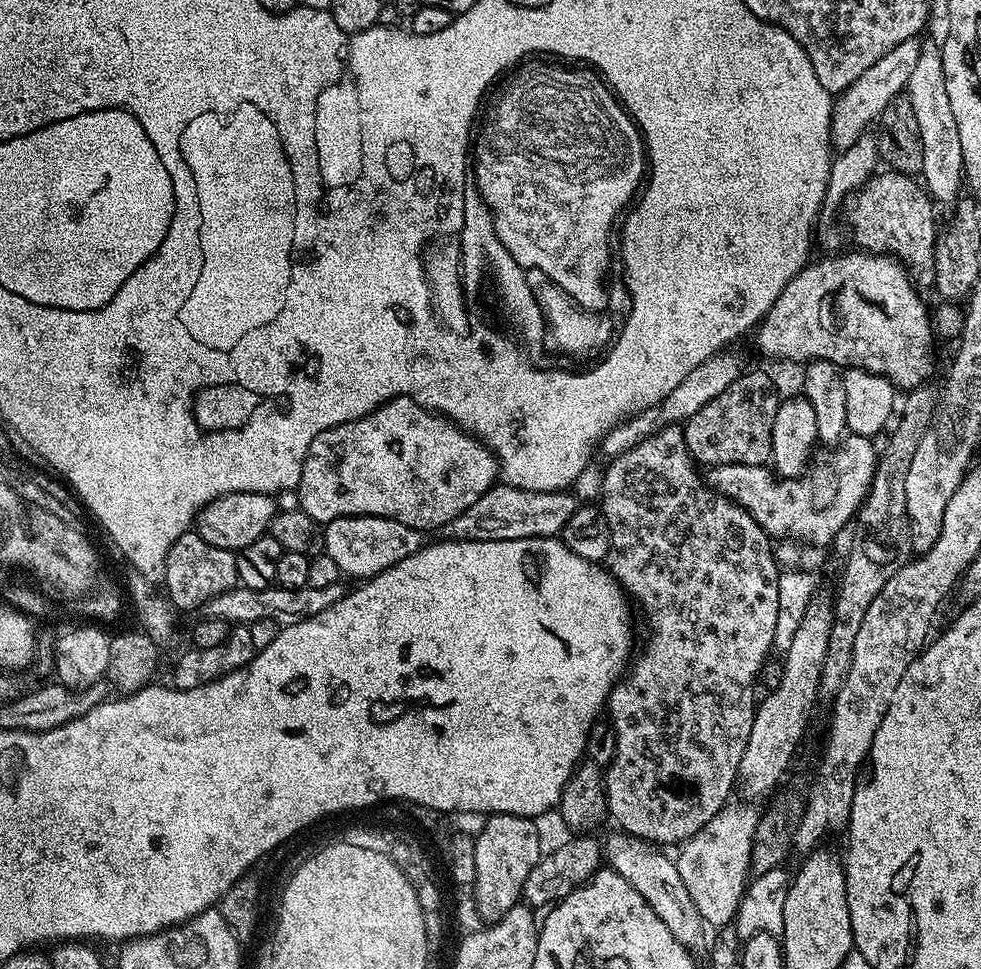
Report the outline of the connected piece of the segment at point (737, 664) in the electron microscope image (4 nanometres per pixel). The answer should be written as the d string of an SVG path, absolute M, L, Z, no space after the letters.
M666 426L652 436L647 436L641 444L636 444L630 450L611 457L607 463L608 469L606 467L603 469L598 481L598 489L600 488L598 507L610 526L612 539L606 567L625 593L635 603L636 600L640 603L644 624L649 628L648 637L644 640L644 653L631 661L626 672L627 679L637 680L637 684L621 683L608 695L606 712L610 717L612 728L616 731L616 753L611 764L603 769L608 815L611 823L616 823L613 825L619 831L636 836L649 845L680 846L685 840L698 834L698 830L702 830L702 826L706 826L706 822L710 822L714 814L718 814L726 807L729 803L728 795L737 787L738 766L742 762L742 750L746 750L746 742L750 738L750 726L754 726L754 714L758 703L758 695L756 696L755 690L752 689L752 683L760 672L764 655L768 651L772 652L774 648L778 617L778 580L782 568L776 561L773 545L768 545L770 537L762 530L762 526L758 526L758 522L750 518L745 508L713 492L702 479L701 469L688 455L683 427Z

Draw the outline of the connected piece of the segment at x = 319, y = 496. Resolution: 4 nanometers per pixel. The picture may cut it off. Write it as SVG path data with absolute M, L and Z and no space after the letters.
M396 396L393 400L386 401L380 408L374 409L369 416L363 416L354 422L339 424L322 434L318 434L318 438L314 438L314 442L310 442L310 450L304 459L304 473L300 479L298 493L303 512L311 520L317 522L327 522L340 516L378 515L382 518L397 519L398 522L405 523L408 527L421 530L429 530L428 528L437 530L444 523L450 522L451 519L456 518L474 502L477 502L478 498L486 494L497 483L497 480L498 461L495 452L491 448L487 448L483 442L465 432L463 428L459 428L451 420L418 406L409 396Z

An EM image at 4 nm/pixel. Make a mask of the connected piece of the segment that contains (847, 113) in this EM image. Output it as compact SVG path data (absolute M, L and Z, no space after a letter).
M913 38L906 42L898 42L890 54L882 54L858 82L854 82L845 90L835 97L832 105L832 143L833 149L849 148L858 142L858 138L869 131L870 124L875 125L880 119L882 110L895 96L901 95L907 89L910 82L910 73L914 70L915 63L918 62L921 41Z

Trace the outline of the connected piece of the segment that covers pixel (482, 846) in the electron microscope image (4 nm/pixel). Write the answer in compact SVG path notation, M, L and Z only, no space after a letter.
M492 814L480 828L480 833L475 833L474 839L474 878L475 884L471 885L470 892L476 899L476 912L484 919L484 922L500 920L512 907L521 903L526 886L526 877L530 870L540 861L542 847L540 848L540 832L536 829L537 821L526 816L514 814Z

